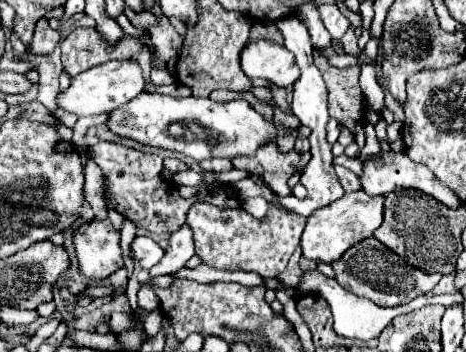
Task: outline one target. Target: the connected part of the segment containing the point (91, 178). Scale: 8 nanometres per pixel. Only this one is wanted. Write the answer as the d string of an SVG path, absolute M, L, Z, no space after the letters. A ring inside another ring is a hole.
M87 160L87 166L85 166L85 196L95 212L97 218L107 218L107 210L105 210L105 202L101 200L101 168L95 166L93 160Z

